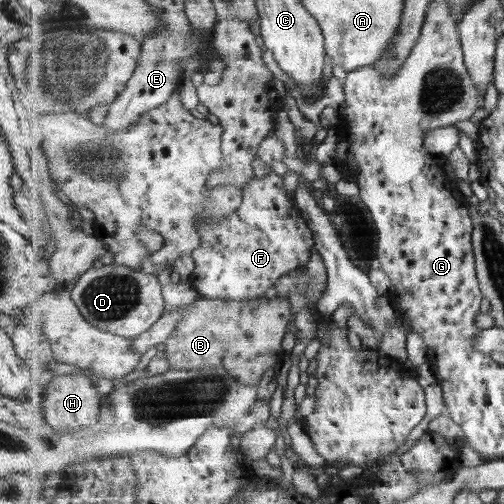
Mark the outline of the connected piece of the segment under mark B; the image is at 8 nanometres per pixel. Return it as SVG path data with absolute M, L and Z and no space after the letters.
M200 297L189 306L187 315L166 340L162 349L170 370L206 370L223 367L230 376L244 385L257 385L261 376L277 362L283 360L285 330L291 322L291 302L287 298L272 300L260 297L235 301Z

